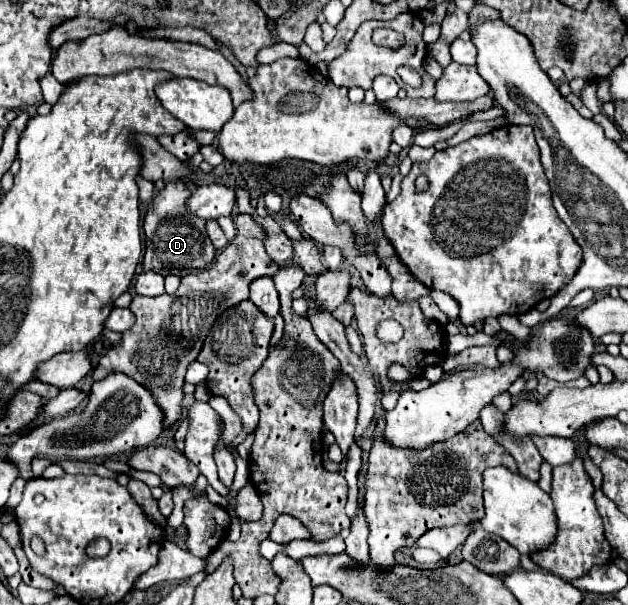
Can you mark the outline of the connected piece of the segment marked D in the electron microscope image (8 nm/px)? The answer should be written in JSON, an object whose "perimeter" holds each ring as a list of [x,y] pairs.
{"perimeter":[[[168,182],[166,188],[160,190],[146,208],[144,216],[146,252],[142,262],[144,272],[202,270],[214,260],[216,250],[212,252],[212,242],[206,234],[206,220],[186,214],[186,198],[190,198],[190,194],[192,192],[182,182]]]}

